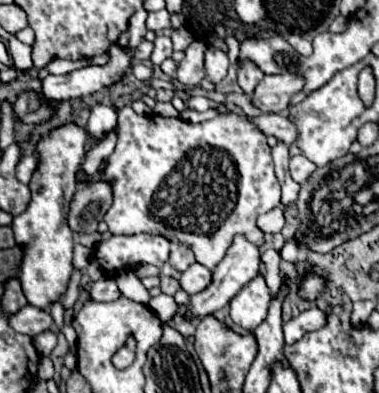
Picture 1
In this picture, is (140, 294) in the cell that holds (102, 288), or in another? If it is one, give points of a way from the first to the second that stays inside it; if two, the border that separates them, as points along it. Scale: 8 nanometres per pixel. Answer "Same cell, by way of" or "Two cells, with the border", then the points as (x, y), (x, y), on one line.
Two cells, with the border (112, 276), (112, 278), (115, 279), (115, 283), (117, 283), (119, 291), (122, 294)

